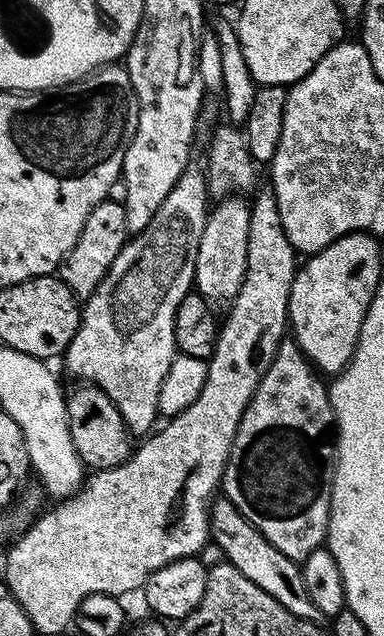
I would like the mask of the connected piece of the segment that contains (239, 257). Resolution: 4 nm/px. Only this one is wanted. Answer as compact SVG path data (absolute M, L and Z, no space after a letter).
M232 195L222 198L219 205L207 214L207 222L197 247L195 264L195 284L198 296L208 303L215 301L230 302L237 295L245 279L245 263L249 251L249 215L250 204L242 196Z

